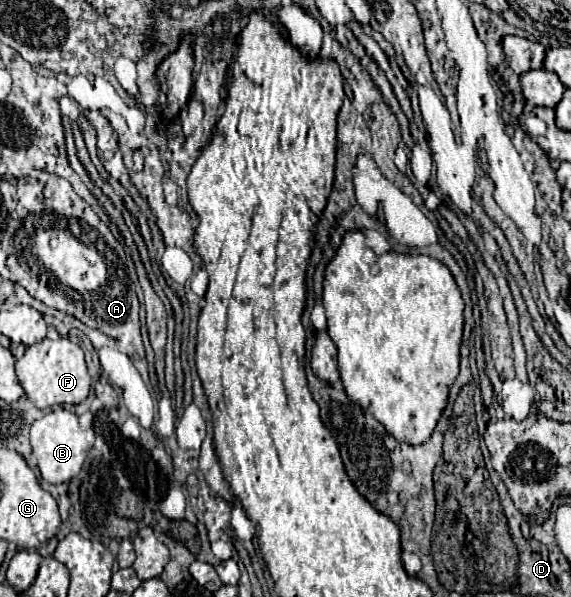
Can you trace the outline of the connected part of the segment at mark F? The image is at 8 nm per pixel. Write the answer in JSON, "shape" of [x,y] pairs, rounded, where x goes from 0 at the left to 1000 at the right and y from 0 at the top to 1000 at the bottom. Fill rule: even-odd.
{"shape":[[[81,566],[46,583],[46,593],[28,606],[32,637],[46,663],[67,683],[88,683],[95,677],[140,677],[158,657],[158,626],[151,620],[147,590],[119,566]]]}

